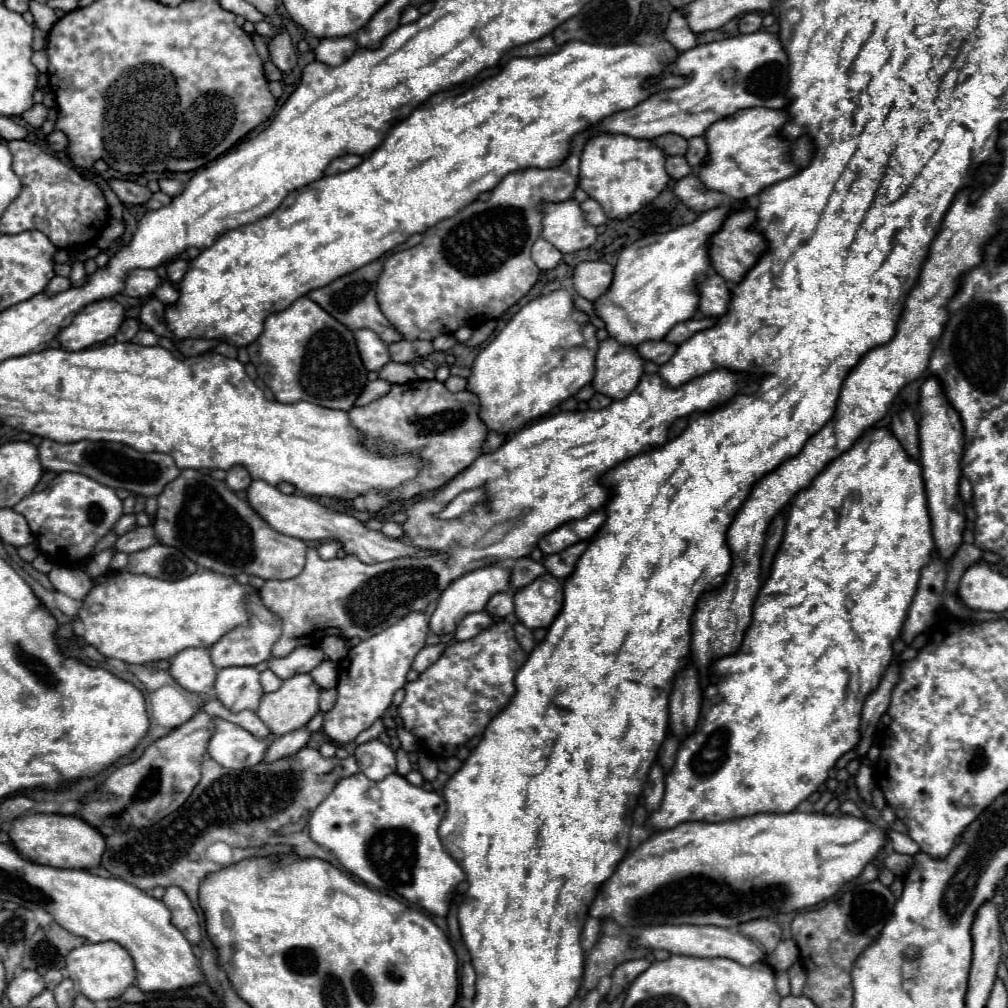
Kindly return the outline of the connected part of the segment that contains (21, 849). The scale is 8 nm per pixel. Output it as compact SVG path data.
M33 813L19 817L11 823L9 837L11 837L11 845L23 859L59 869L97 867L101 861L101 851L105 851L105 839L93 825L85 823L79 817L57 815L57 813L53 815Z

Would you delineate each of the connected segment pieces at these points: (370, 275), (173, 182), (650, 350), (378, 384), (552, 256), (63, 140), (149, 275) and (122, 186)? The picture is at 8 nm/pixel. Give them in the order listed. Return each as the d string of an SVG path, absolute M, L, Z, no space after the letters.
M381 257L349 275L343 275L339 279L335 279L333 283L321 287L321 289L313 289L307 293L307 297L311 301L315 301L321 309L325 309L329 315L333 315L339 323L343 323L345 327L349 327L351 331L355 329L371 329L375 331L385 343L395 343L401 341L403 335L387 321L387 317L381 313L377 297L375 297L375 289L377 289L377 277L383 271L383 263L387 257Z
M159 179L159 187L161 187L161 191L163 193L167 193L169 197L175 197L177 193L181 193L181 189L183 189L183 183L181 181L177 181L177 179Z
M643 341L639 345L641 357L649 359L649 361L655 361L657 365L667 363L673 357L675 351L677 351L677 345L667 343L667 341Z
M377 379L377 381L369 381L369 385L365 387L365 395L361 395L361 399L357 399L357 405L367 405L383 395L387 395L391 391L391 383L385 379Z
M537 239L531 249L531 259L541 271L547 271L557 267L557 263L561 261L561 253L551 243L545 243L545 239Z
M53 131L49 137L47 137L47 143L49 143L49 149L53 153L59 153L59 151L65 151L67 145L69 145L69 139L63 131Z
M133 269L125 281L125 293L129 297L147 297L153 295L161 277L155 269Z
M109 179L111 189L117 193L117 197L125 205L141 205L149 199L151 191L145 185L139 185L135 181L123 181L123 179Z

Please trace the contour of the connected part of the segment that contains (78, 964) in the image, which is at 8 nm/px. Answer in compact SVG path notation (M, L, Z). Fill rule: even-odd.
M115 941L105 943L83 943L67 955L67 975L75 983L77 991L91 1001L117 999L123 991L135 983L135 965L131 955Z

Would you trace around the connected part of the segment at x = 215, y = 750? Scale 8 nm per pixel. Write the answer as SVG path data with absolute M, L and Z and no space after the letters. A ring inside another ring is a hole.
M217 719L215 735L209 741L207 751L223 767L249 769L261 763L273 741L275 741L273 733L269 733L265 739L259 739L245 731L243 727L237 727L235 723Z

